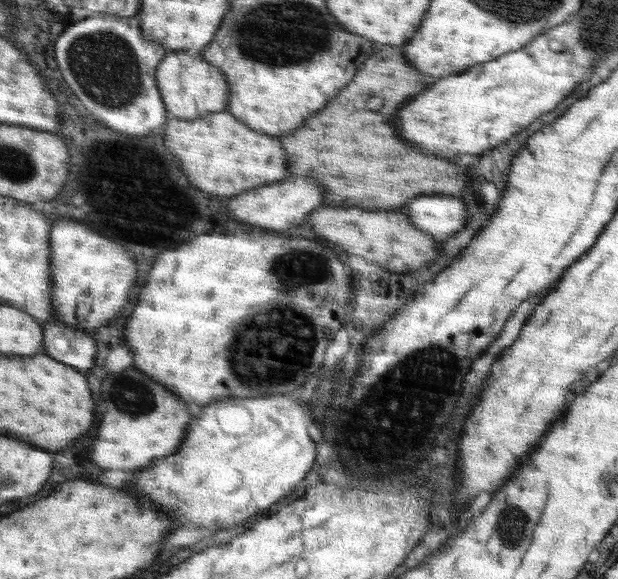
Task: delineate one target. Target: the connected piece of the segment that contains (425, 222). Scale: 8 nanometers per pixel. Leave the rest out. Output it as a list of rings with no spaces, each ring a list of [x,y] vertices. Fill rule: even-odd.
[[[421,196],[411,199],[411,203],[400,209],[401,213],[411,218],[413,226],[438,238],[455,235],[467,225],[468,207],[462,203],[461,198],[455,196]]]

